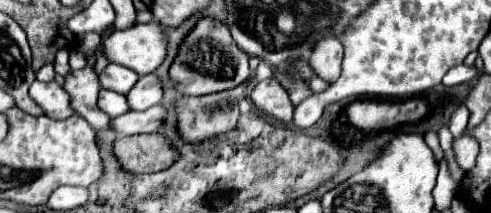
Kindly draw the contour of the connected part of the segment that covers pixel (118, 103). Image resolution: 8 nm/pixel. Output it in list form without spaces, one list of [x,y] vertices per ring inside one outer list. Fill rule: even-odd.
[[[102,90],[98,96],[98,108],[102,112],[106,112],[110,118],[120,116],[124,112],[128,112],[128,104],[126,104],[126,96],[124,94],[116,94],[110,90]]]

